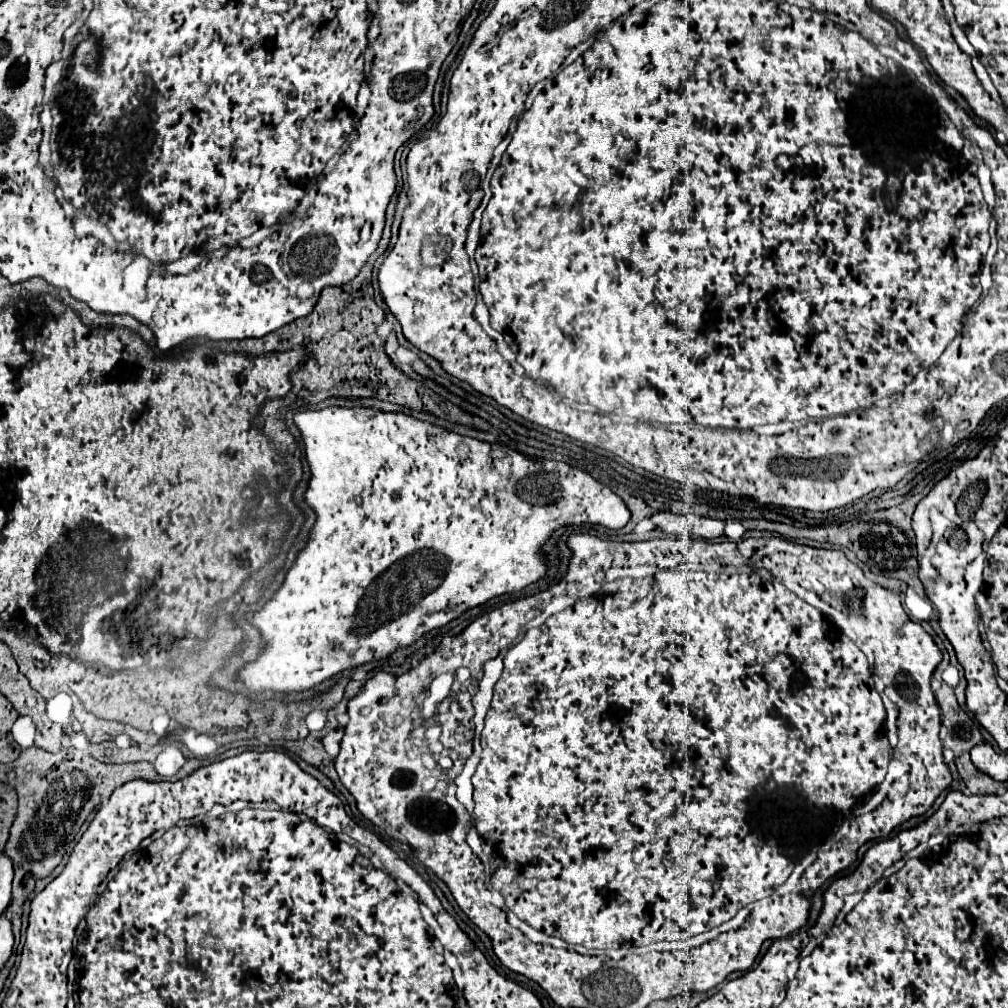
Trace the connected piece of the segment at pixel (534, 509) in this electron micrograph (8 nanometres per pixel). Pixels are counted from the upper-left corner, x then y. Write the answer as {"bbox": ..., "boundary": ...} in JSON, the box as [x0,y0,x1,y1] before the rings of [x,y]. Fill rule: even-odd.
{"bbox":[239,408,631,694],"boundary":[[[323,408],[323,410],[305,410],[295,416],[295,424],[299,426],[303,434],[303,444],[307,452],[307,462],[311,466],[311,482],[305,492],[307,504],[317,512],[317,522],[311,532],[311,542],[307,548],[299,554],[297,562],[289,570],[283,586],[277,590],[275,598],[269,600],[261,612],[247,616],[253,626],[257,626],[263,632],[265,648],[259,654],[259,658],[251,664],[247,664],[243,670],[239,670],[239,680],[245,682],[247,690],[259,692],[259,690],[273,690],[281,694],[289,692],[303,692],[309,690],[323,680],[329,680],[341,670],[355,668],[361,664],[371,662],[373,658],[385,658],[393,650],[401,646],[409,646],[415,640],[419,640],[425,632],[435,630],[439,626],[445,626],[453,618],[461,616],[465,610],[475,608],[495,596],[511,594],[517,590],[523,590],[531,582],[537,582],[547,566],[541,552],[541,546],[547,542],[553,530],[559,526],[573,526],[573,524],[599,524],[609,526],[611,530],[621,530],[629,518],[631,512],[625,506],[625,502],[607,486],[599,484],[595,478],[591,478],[587,472],[573,468],[563,462],[553,460],[531,460],[517,450],[499,446],[499,444],[487,444],[475,438],[459,436],[453,432],[447,432],[439,426],[433,426],[429,422],[415,420],[407,414],[393,414],[393,412],[379,412],[375,408]]]}

